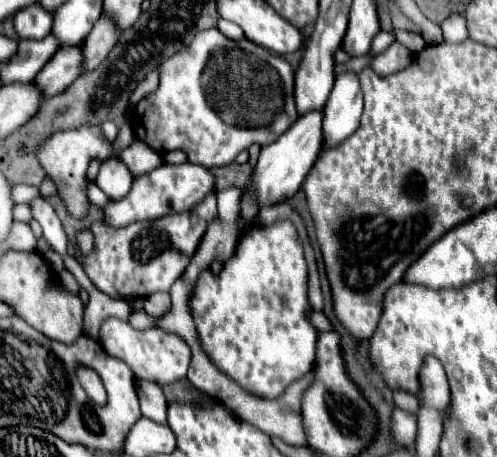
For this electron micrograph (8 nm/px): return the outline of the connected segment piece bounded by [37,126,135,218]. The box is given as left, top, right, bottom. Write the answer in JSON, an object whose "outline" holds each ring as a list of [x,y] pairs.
{"outline":[[[77,126],[77,130],[59,130],[57,134],[51,134],[47,138],[47,142],[43,142],[37,148],[37,160],[45,172],[45,176],[49,176],[55,186],[59,188],[59,196],[63,198],[69,214],[73,214],[75,218],[83,218],[87,214],[89,202],[85,198],[85,188],[87,188],[87,180],[85,180],[85,172],[89,168],[91,160],[97,160],[99,156],[111,156],[117,158],[119,152],[129,146],[135,140],[135,134],[131,128],[121,128],[119,138],[111,144],[105,140],[101,126]]]}

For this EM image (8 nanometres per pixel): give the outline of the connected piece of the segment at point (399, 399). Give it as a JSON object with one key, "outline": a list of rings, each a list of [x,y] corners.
{"outline":[[[393,392],[393,400],[395,400],[395,406],[397,408],[403,408],[403,410],[409,410],[411,414],[417,414],[419,410],[419,402],[417,402],[417,396],[409,394],[409,392]]]}

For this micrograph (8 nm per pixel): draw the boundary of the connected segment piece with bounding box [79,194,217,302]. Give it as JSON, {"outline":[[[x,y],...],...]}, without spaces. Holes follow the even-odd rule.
{"outline":[[[207,194],[193,210],[171,214],[157,220],[133,222],[125,228],[113,228],[103,222],[93,222],[89,230],[93,232],[93,250],[81,256],[81,266],[89,276],[91,284],[115,300],[133,302],[133,298],[147,298],[155,292],[169,292],[171,284],[183,274],[191,256],[195,254],[207,224],[217,218],[215,194]],[[133,290],[143,290],[133,294]]]}

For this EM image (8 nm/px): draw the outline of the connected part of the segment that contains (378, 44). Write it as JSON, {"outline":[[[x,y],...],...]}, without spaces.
{"outline":[[[379,32],[371,43],[370,50],[373,52],[373,56],[381,54],[383,50],[387,50],[393,42],[395,42],[395,40],[393,40],[393,32]]]}

